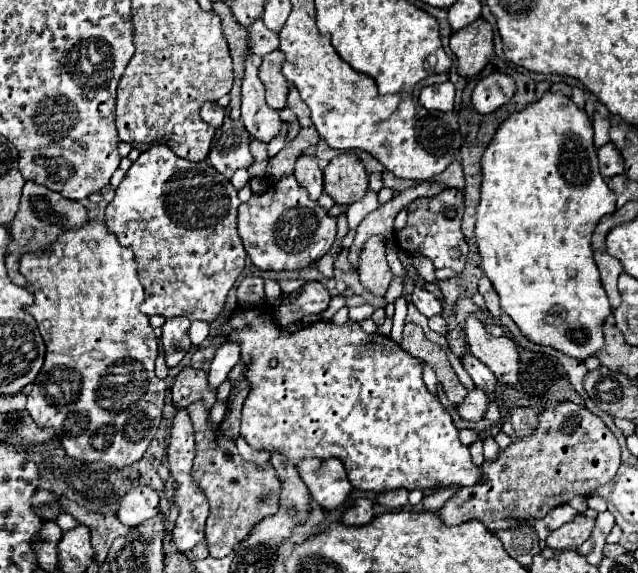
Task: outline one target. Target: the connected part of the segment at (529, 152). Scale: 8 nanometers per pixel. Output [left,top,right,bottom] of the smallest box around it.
[476,92,616,360]

